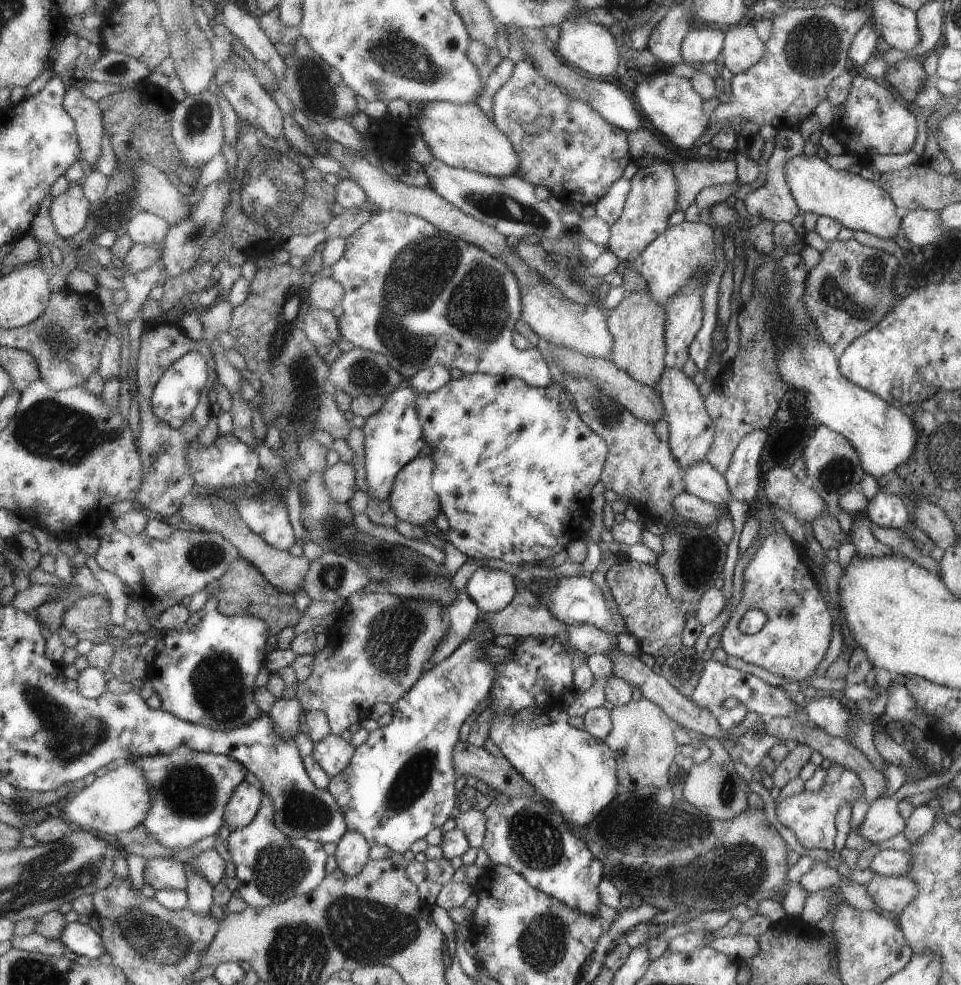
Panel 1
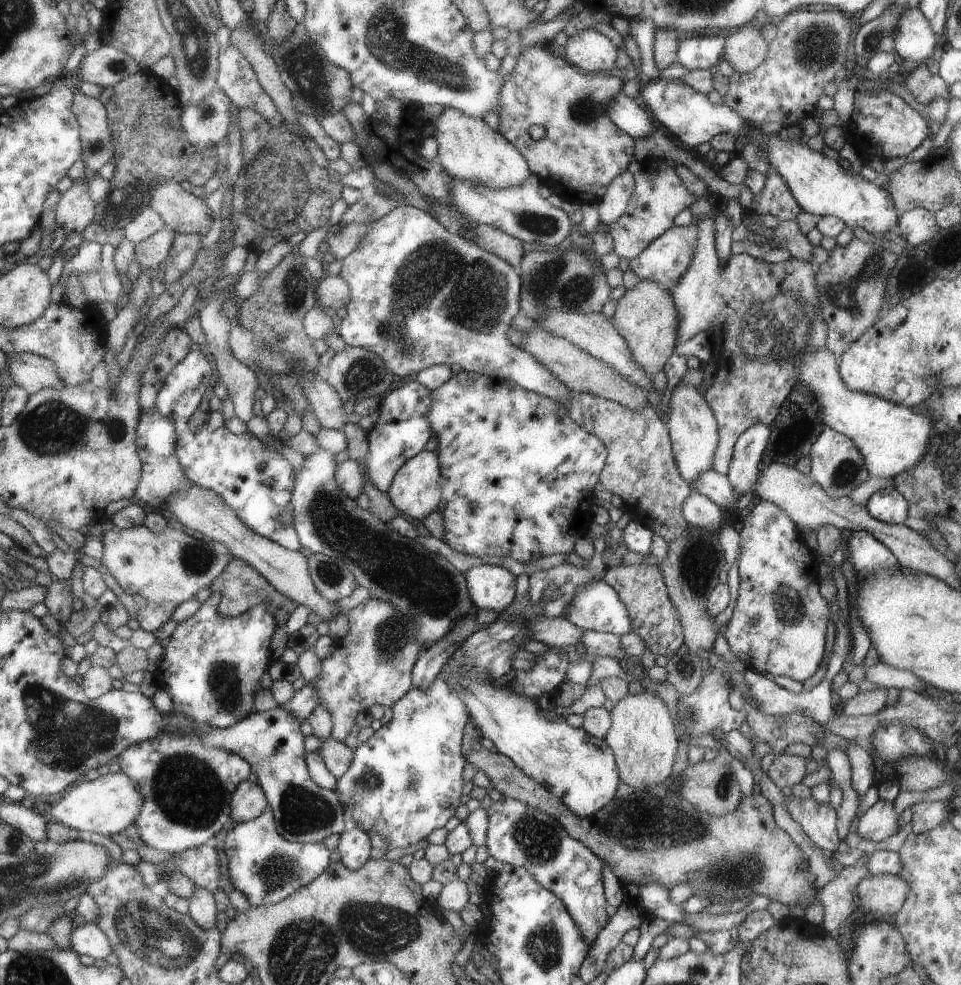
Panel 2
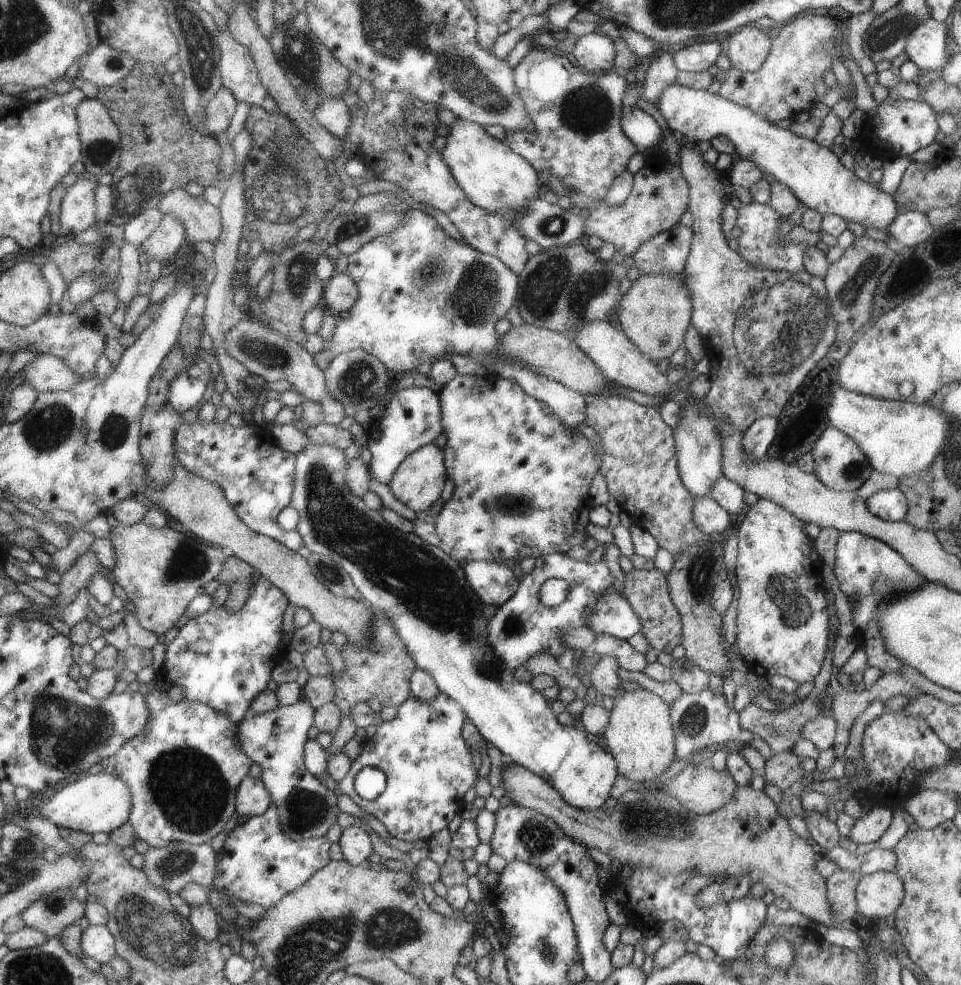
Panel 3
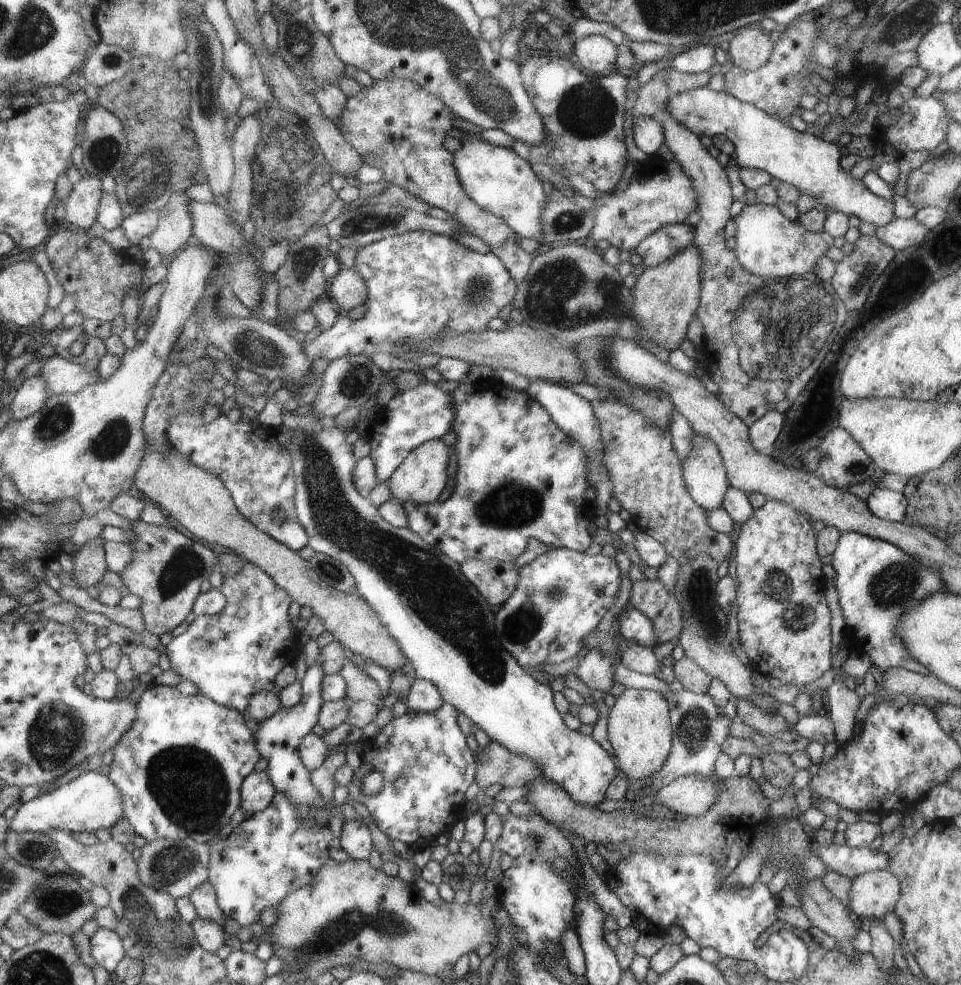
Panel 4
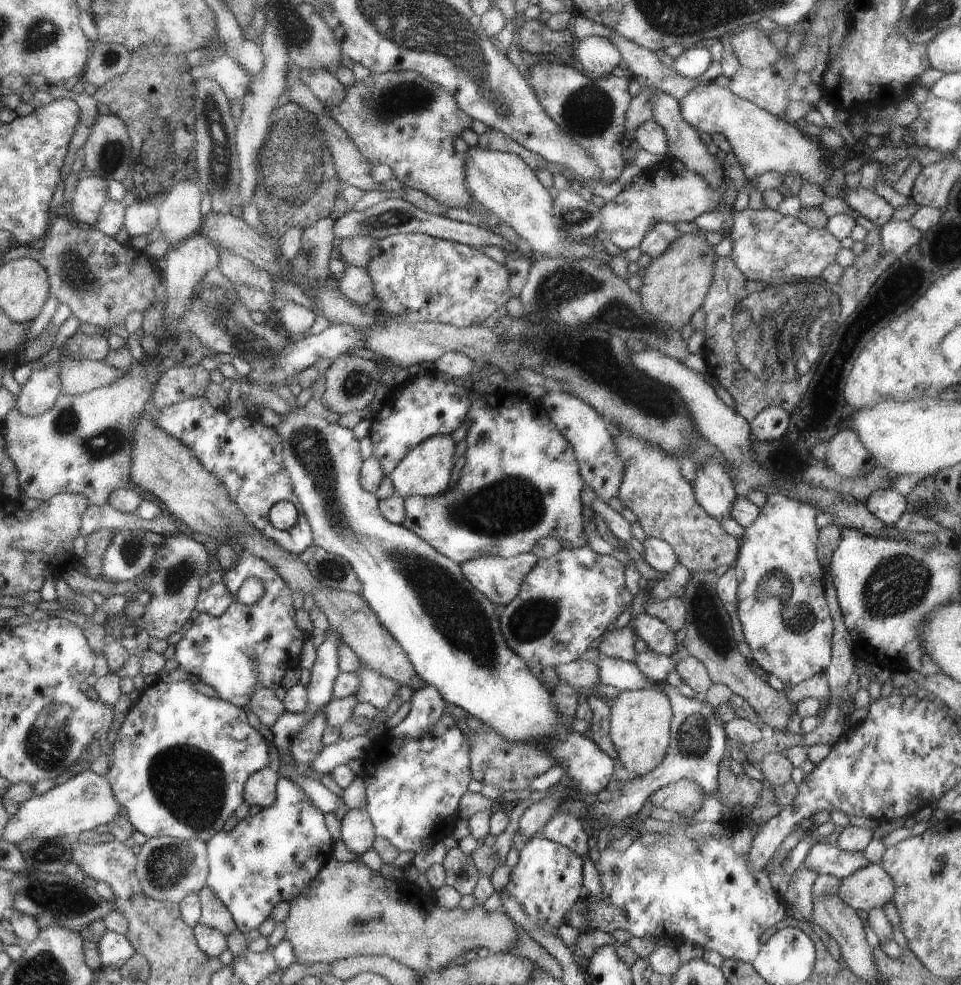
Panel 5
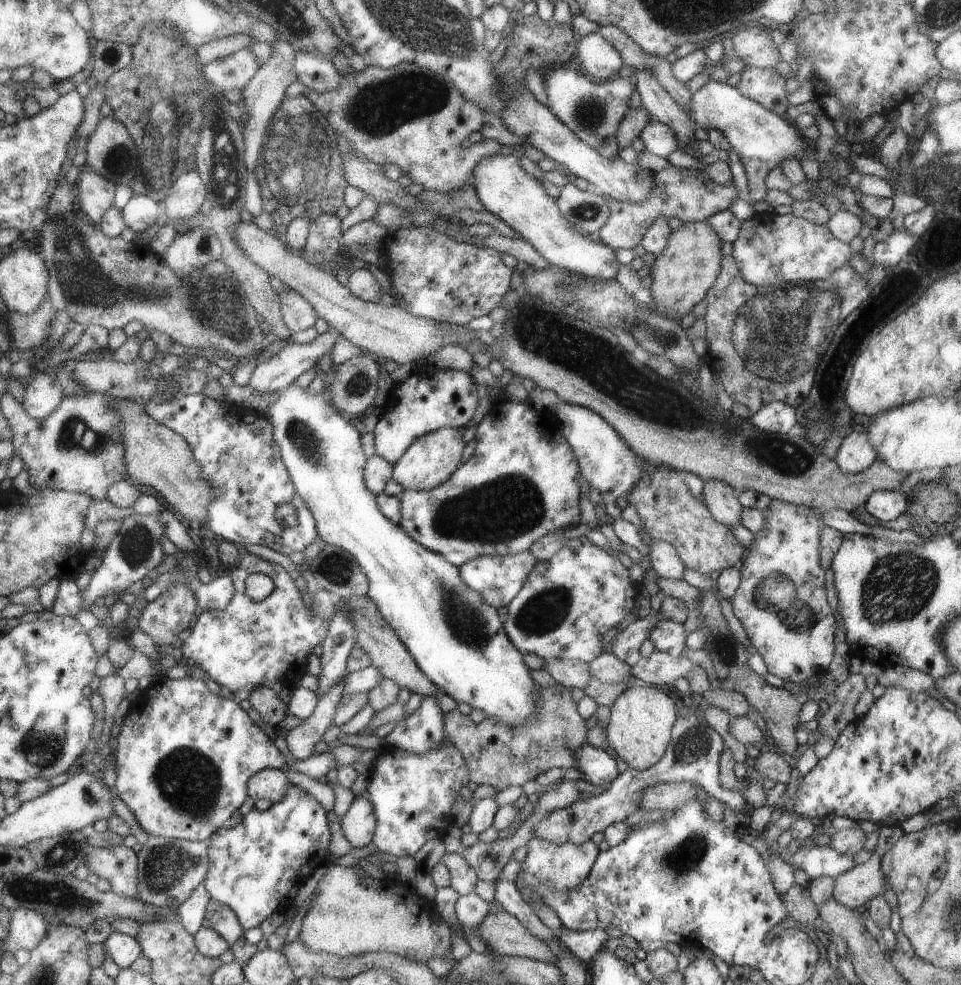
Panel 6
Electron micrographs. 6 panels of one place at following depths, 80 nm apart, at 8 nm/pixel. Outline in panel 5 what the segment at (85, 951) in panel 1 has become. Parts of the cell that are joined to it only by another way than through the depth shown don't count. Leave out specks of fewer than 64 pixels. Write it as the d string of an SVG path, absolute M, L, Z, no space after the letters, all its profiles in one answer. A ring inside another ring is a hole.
M107 930L96 944L102 969L120 969L136 953L135 947L129 938L117 932Z

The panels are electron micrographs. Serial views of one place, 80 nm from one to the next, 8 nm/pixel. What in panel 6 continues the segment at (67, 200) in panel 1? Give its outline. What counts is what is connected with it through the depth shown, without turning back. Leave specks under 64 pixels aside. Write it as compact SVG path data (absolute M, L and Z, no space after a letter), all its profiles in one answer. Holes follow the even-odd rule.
M88 170L78 178L76 183L79 190L79 196L76 197L77 206L98 225L113 205L116 184L100 173L88 172Z

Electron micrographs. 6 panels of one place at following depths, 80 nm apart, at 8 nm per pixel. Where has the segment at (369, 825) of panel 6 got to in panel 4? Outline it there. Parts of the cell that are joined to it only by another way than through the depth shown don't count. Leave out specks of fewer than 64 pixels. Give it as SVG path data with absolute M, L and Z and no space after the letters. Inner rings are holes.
M346 820L340 836L340 846L350 859L367 859L373 850L372 836L368 827L362 821Z

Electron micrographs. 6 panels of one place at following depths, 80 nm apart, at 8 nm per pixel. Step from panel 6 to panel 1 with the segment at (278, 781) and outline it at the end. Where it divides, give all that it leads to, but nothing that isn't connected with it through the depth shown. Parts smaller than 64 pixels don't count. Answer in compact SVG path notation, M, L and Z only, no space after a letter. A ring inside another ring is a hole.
M244 781L227 804L227 822L230 829L237 830L255 821L263 802L263 790Z

